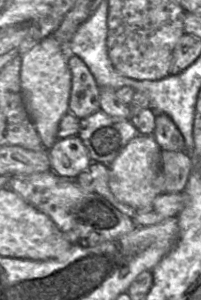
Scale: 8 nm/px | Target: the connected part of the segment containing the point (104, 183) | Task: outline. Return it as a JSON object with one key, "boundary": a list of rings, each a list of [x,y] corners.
{"boundary":[[[91,162],[86,170],[80,173],[75,181],[85,191],[99,194],[107,199],[119,211],[129,216],[131,219],[135,216],[136,210],[131,206],[118,201],[109,188],[109,166]]]}

